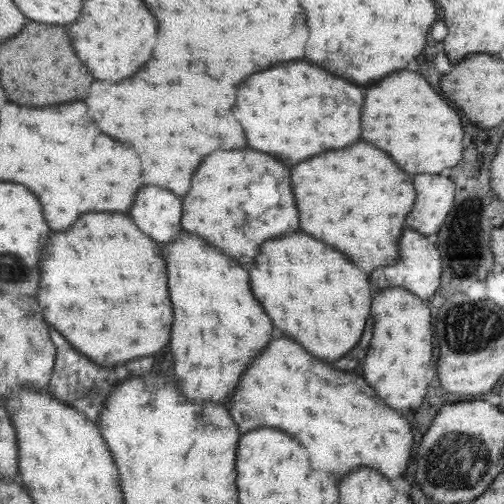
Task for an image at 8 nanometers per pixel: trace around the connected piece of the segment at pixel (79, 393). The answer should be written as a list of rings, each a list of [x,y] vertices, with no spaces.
[[[53,328],[49,330],[49,336],[55,344],[55,362],[52,368],[53,374],[49,377],[48,388],[49,394],[53,398],[61,403],[65,403],[67,406],[73,409],[83,412],[86,418],[89,418],[89,422],[97,425],[97,414],[101,412],[104,403],[106,402],[111,388],[117,384],[117,382],[123,382],[125,378],[129,376],[141,376],[141,374],[147,374],[153,366],[153,358],[147,356],[147,358],[139,358],[139,360],[131,360],[131,362],[125,362],[121,366],[115,366],[115,368],[99,368],[95,364],[91,364],[85,356],[77,354],[67,342],[65,338],[61,338],[61,334],[57,334]]]

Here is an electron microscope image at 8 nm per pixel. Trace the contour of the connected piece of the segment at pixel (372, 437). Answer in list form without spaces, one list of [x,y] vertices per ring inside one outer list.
[[[277,338],[271,340],[265,350],[247,366],[243,372],[237,388],[235,388],[235,398],[229,398],[225,402],[225,410],[231,414],[235,426],[241,430],[241,434],[255,430],[257,426],[269,426],[277,428],[301,442],[305,450],[309,452],[309,464],[313,470],[327,470],[331,474],[337,474],[341,478],[349,470],[357,466],[369,466],[377,470],[383,478],[395,480],[405,472],[405,466],[411,458],[411,446],[413,446],[413,436],[407,420],[403,420],[399,414],[395,414],[389,406],[385,406],[379,398],[375,400],[373,390],[369,392],[357,392],[349,388],[347,392],[335,392],[335,384],[325,382],[321,392],[309,392],[307,390],[307,380],[305,372],[311,366],[311,356],[303,352],[303,348],[287,338]]]

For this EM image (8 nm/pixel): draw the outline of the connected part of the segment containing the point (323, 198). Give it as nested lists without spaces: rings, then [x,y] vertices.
[[[357,142],[343,150],[313,156],[291,168],[291,190],[295,196],[295,206],[299,210],[299,226],[305,234],[333,246],[333,250],[345,254],[349,262],[353,260],[353,266],[365,272],[397,262],[397,238],[401,236],[405,216],[413,208],[415,192],[411,178],[403,174],[393,164],[393,160],[387,158],[385,152],[377,150],[371,144]]]

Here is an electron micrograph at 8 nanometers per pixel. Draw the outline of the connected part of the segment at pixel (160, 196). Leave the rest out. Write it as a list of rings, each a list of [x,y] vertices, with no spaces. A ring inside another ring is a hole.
[[[145,186],[137,192],[129,208],[133,224],[159,246],[169,244],[177,234],[181,218],[181,200],[157,186]]]

